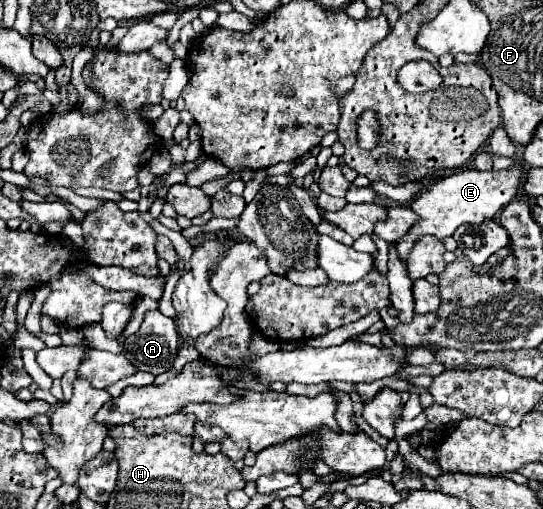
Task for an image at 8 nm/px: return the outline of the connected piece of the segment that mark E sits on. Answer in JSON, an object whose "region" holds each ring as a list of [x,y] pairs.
{"region":[[[513,164],[507,170],[491,170],[491,172],[479,172],[479,170],[463,170],[455,172],[447,178],[441,178],[435,182],[429,190],[421,192],[421,196],[413,202],[413,210],[421,216],[421,220],[395,244],[401,258],[407,258],[409,250],[413,248],[415,240],[421,236],[435,236],[439,240],[453,236],[453,232],[461,224],[481,224],[485,220],[495,218],[499,210],[503,210],[519,192],[523,184],[523,166]]]}

